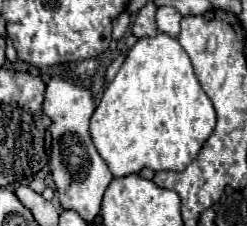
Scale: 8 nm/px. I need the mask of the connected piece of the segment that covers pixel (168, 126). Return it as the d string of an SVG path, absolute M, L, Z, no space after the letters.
M158 33L154 37L138 39L136 45L130 49L126 61L106 87L102 101L90 117L90 133L92 143L110 167L112 175L126 177L142 171L144 167L154 171L184 171L214 131L214 123L216 111L194 75L190 57L174 37Z

